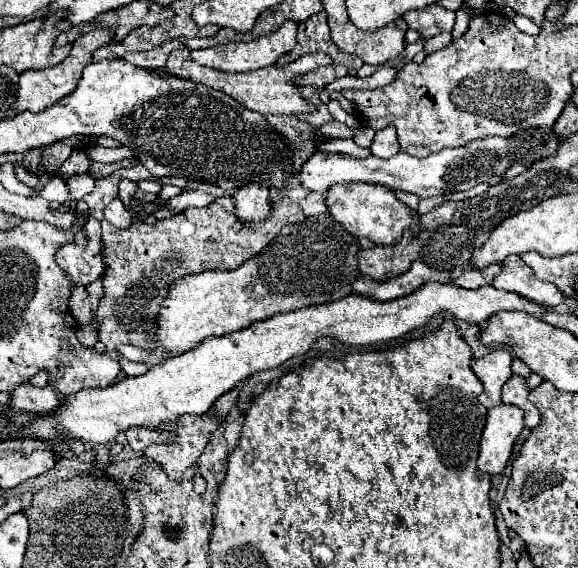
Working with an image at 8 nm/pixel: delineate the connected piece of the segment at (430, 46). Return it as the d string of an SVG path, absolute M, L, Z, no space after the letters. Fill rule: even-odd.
M444 32L430 39L427 39L424 45L424 51L427 54L433 53L446 47L452 41L451 32Z

